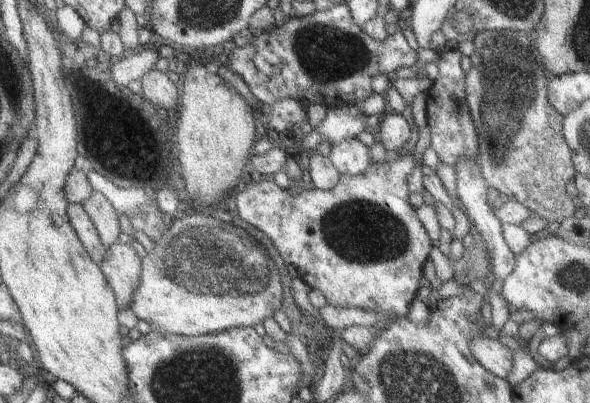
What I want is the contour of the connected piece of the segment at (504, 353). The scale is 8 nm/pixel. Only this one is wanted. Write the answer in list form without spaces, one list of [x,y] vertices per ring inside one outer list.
[[[479,335],[471,337],[469,353],[477,365],[497,378],[506,379],[511,371],[511,351],[498,340]]]

